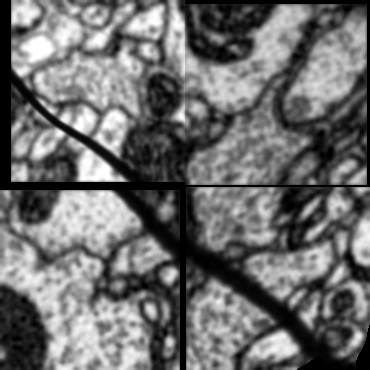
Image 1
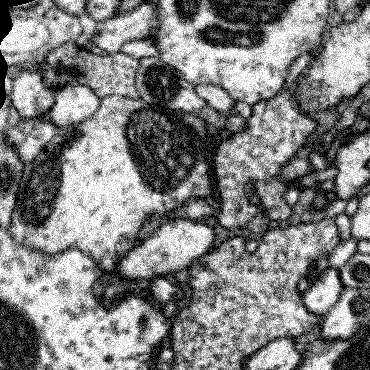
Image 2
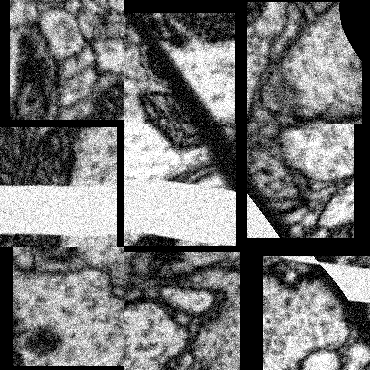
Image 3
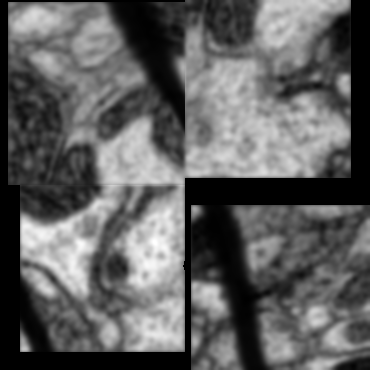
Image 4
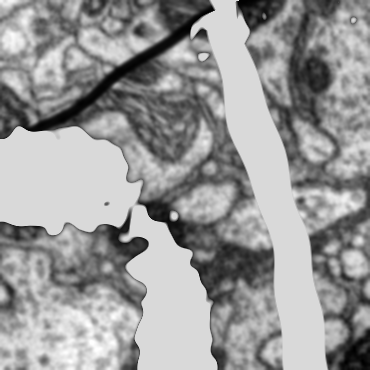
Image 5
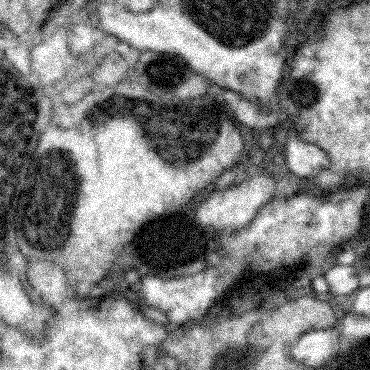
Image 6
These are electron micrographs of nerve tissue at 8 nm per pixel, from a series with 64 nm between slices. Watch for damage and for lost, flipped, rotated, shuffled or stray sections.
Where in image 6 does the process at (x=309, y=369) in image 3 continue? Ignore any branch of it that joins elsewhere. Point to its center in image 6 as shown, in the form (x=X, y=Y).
(x=317, y=348)

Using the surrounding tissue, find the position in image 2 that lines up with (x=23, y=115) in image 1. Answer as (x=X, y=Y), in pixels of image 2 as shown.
(x=8, y=121)

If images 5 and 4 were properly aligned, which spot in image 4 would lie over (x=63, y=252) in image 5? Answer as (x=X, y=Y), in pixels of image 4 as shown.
(x=274, y=61)

